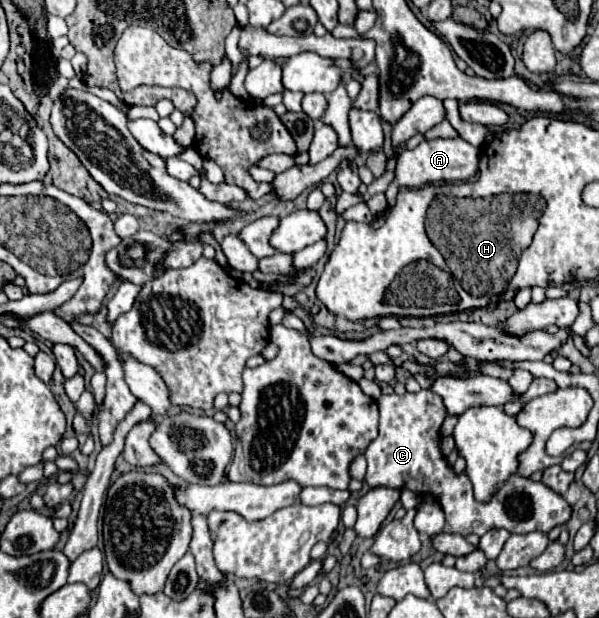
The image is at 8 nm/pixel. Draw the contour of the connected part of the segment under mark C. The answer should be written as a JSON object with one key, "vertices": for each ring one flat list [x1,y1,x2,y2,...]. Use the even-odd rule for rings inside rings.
{"vertices":[[421,390,419,394,389,394,389,396,381,396,377,400,379,404,379,436,367,446,365,450,365,458,367,458,367,476,365,480,369,482,369,486,389,486,389,488,397,488,397,490,413,490,415,494,431,494,439,498,439,504,445,512,447,524,445,524,445,532,457,532,461,536,467,534,477,534,483,536,489,530,495,528,505,528,511,534,529,534,529,532,549,532,553,526,561,526,569,520,571,516,571,506,551,488,547,488,543,482,533,482,531,478,523,478,519,474,511,476,509,482,495,494,495,498,489,504,481,504,473,498,473,488,471,482,467,478,467,474,463,472,461,476,457,476,453,472,453,468,447,466,445,456,441,454,441,424,447,416,445,406,441,396,437,396,431,390]]}

